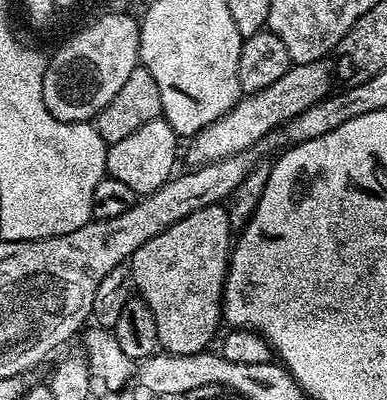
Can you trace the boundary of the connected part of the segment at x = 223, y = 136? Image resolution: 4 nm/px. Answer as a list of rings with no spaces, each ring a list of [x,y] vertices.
[[[317,59],[311,63],[295,62],[288,69],[288,73],[284,73],[280,81],[268,85],[268,89],[260,89],[251,95],[243,94],[236,106],[228,109],[228,113],[224,113],[216,121],[212,121],[212,125],[193,135],[187,142],[190,144],[187,147],[185,144],[184,159],[187,159],[190,165],[201,165],[232,157],[234,153],[256,145],[256,141],[263,139],[268,132],[279,130],[289,119],[304,113],[304,109],[312,109],[312,105],[325,99],[335,86],[334,75],[328,64],[326,59]]]

